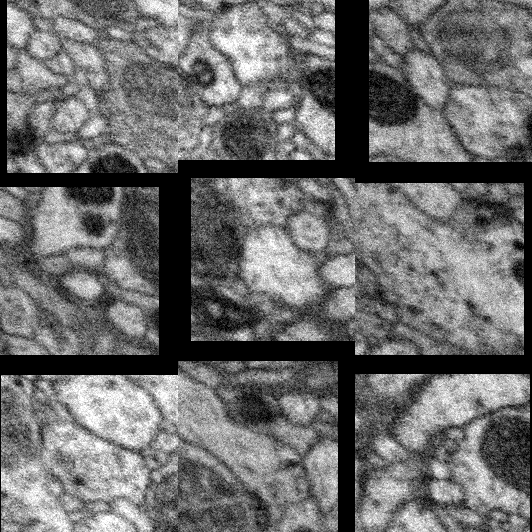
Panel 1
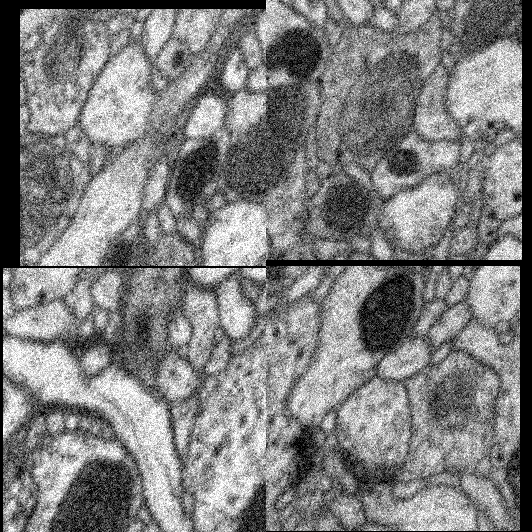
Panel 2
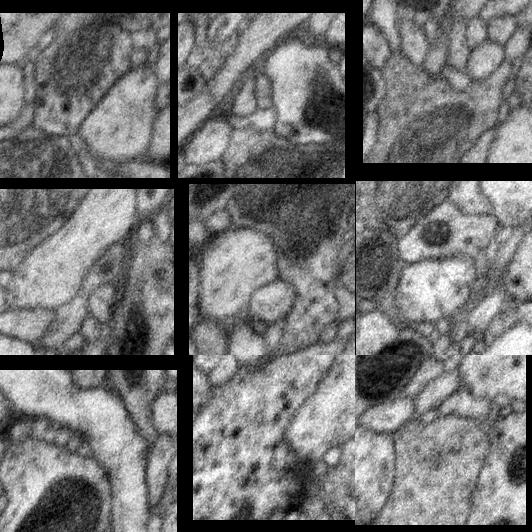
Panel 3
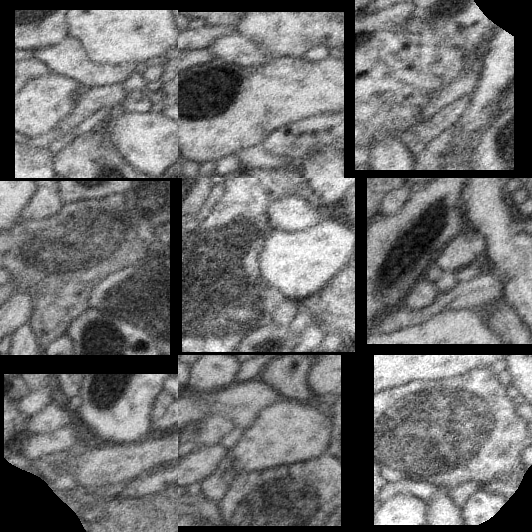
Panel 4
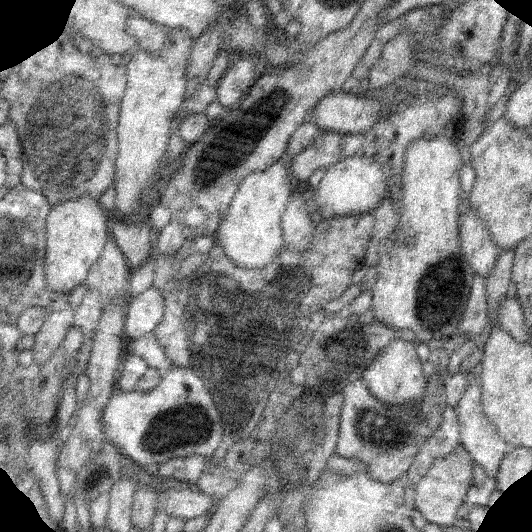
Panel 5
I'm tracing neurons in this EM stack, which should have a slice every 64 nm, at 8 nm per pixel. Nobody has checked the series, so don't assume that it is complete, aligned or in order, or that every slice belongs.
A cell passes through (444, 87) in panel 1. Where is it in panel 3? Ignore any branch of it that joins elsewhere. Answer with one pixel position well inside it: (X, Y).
(388, 417)

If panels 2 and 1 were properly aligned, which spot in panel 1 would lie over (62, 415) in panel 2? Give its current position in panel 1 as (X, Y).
(434, 482)

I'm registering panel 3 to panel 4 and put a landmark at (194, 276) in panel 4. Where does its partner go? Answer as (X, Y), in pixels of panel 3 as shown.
(312, 200)

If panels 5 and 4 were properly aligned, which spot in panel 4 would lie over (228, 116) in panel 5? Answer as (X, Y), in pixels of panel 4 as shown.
(428, 264)

